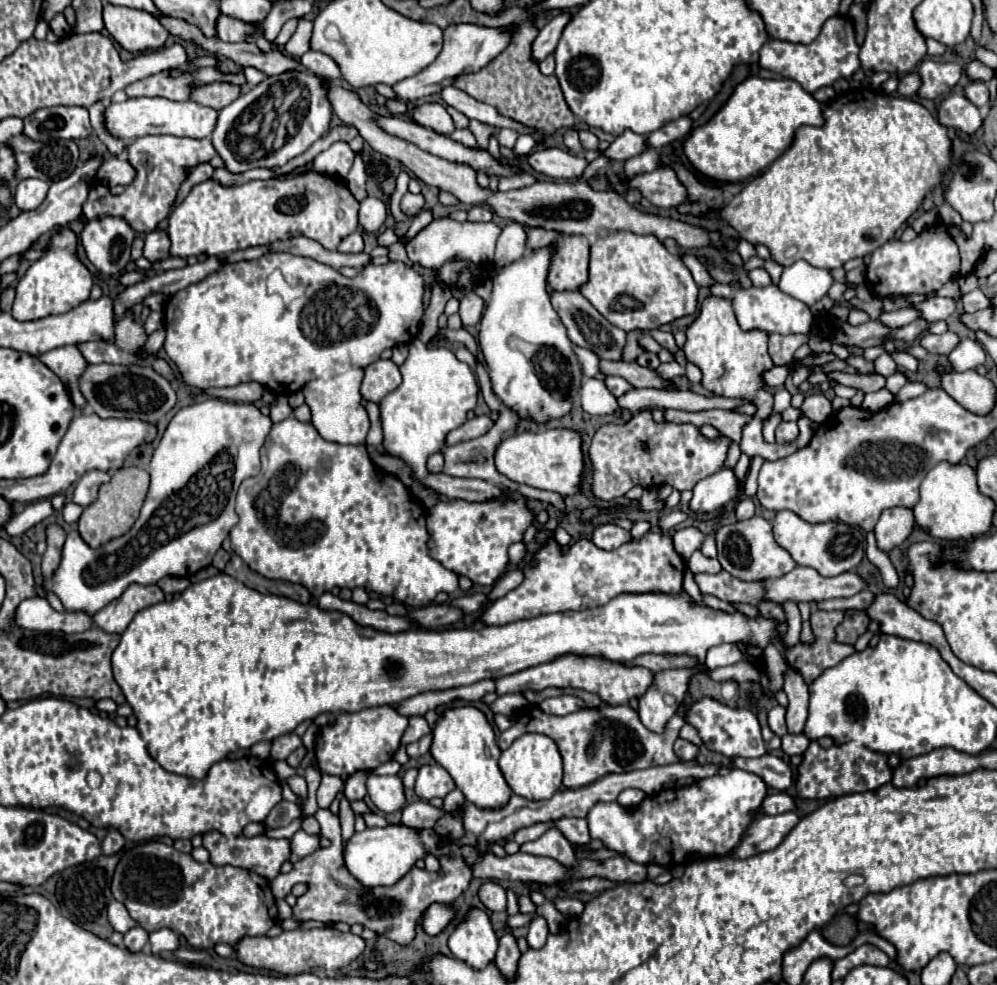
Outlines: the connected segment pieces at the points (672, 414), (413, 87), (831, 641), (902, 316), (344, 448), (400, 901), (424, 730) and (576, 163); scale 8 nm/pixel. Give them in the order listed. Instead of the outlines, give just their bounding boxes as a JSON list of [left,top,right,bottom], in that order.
[[663,409,749,443],[393,23,511,103],[785,611,853,685],[877,307,917,327],[231,417,459,607],[287,837,471,945],[403,717,431,745],[525,149,589,181]]

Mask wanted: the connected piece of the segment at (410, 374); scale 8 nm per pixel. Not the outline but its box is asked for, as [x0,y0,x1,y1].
[379,339,501,501]

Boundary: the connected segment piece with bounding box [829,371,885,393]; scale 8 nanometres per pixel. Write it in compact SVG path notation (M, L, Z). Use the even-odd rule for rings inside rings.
M835 371L829 377L835 379L837 383L841 383L841 385L849 385L849 387L861 389L865 393L873 393L873 391L879 391L879 389L885 387L885 377L881 377L877 373L871 373L871 375L847 375L847 373Z

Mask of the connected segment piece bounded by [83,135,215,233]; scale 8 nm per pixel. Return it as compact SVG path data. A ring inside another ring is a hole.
M147 135L137 137L127 143L127 161L131 161L135 169L135 181L125 187L121 195L113 195L103 185L93 185L89 197L83 205L83 213L87 219L95 217L123 217L135 233L149 233L157 227L161 219L165 219L173 207L177 189L185 181L185 171L207 163L215 149L209 139L189 139L189 137L173 137L173 135Z

